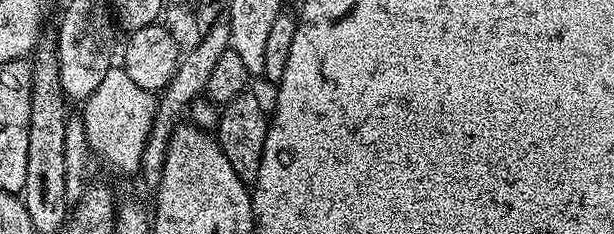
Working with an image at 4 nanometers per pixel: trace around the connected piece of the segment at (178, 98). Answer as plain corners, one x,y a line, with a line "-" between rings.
224,19
215,21
208,30
201,32
198,38
200,38
200,42
197,43
196,49
190,50
189,53
187,50
181,56
176,73
172,76
172,81
166,88
160,90
158,100
154,105
152,125
148,129
146,147
142,151
142,161
138,174
139,180
144,180
149,187
159,185
162,179
162,167
166,163
166,151
172,138
172,132
177,125
185,120
184,112
191,107
192,100
204,93
206,83
210,79
210,71
214,71
214,63
218,63
222,51
226,51
232,44
230,27
227,20

